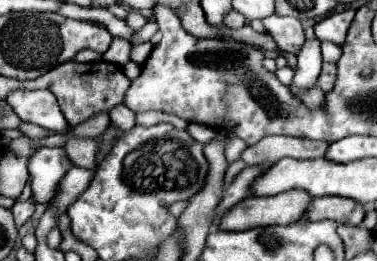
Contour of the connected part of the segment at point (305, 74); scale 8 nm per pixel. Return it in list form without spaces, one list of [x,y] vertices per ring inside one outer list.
[[[306,40],[298,52],[298,68],[294,74],[294,84],[300,88],[310,88],[316,84],[322,66],[320,40]]]

